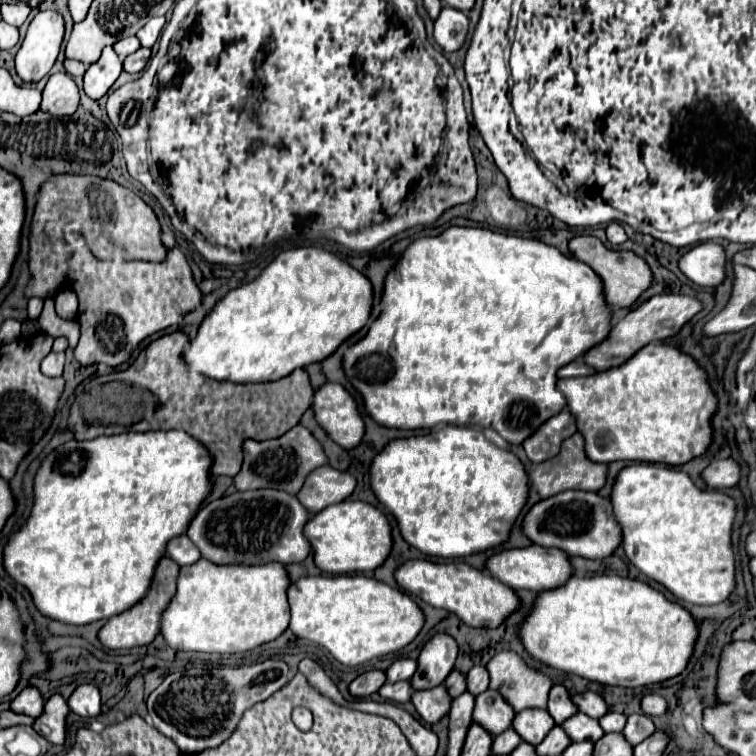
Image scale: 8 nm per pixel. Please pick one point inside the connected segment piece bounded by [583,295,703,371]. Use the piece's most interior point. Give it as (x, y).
(663, 316)

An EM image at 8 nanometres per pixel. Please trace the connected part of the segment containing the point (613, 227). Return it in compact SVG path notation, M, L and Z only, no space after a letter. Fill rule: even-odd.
M609 223L609 227L607 227L607 239L613 245L621 245L621 243L627 241L627 233L621 227L621 223Z

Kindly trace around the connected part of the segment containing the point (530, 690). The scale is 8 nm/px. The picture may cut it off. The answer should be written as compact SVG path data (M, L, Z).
M501 651L501 653L497 653L487 663L487 669L489 669L489 675L491 675L489 689L499 691L509 701L509 705L515 711L533 709L533 707L539 707L539 709L547 707L547 695L549 695L549 689L553 687L553 679L549 675L539 673L537 669L529 667L525 663L525 659L521 655L517 655L515 651Z

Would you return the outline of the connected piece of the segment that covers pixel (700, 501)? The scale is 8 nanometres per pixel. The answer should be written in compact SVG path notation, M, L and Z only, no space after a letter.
M639 463L625 467L611 495L623 527L623 549L631 565L665 585L677 599L715 605L735 591L735 553L731 545L737 503L721 491L701 489L679 469Z

